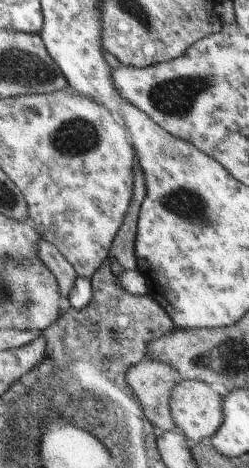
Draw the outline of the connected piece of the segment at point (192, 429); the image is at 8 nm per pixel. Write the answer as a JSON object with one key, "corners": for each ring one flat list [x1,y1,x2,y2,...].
{"corners":[[187,379,179,381,172,392,170,405,179,431,191,445,215,435,224,423,224,397,207,382]]}

